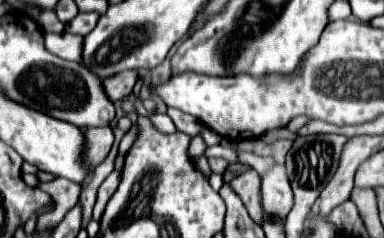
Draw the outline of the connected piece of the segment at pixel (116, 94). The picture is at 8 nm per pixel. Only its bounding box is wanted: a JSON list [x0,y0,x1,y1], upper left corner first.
[103,71,137,101]

